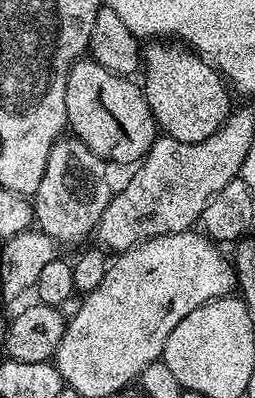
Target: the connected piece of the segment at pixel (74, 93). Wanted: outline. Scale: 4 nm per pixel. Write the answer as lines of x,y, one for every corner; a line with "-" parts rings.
81,58
76,61
76,64
70,70
70,74
66,78
66,114
68,115
67,127
72,128
71,135
75,139
81,140
82,143
88,147
94,154
98,154
101,160
105,162
111,162
113,165
116,164
132,164
135,165
137,162
144,159
148,155
148,151
152,148
152,144
158,138
158,125
154,117
152,117
152,111
148,105
148,99
145,98
139,83
131,84
132,80
127,75
120,75
118,73
111,72
110,70
103,68
100,64
97,64
91,58

